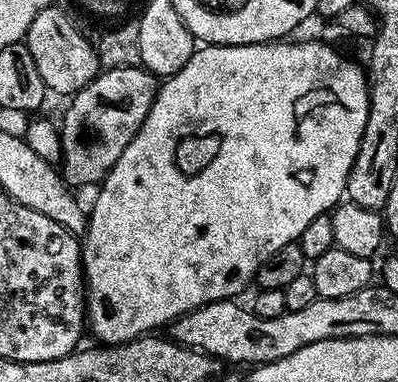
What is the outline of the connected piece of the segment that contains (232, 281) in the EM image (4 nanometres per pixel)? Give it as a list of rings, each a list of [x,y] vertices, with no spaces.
[[[304,40],[301,44],[284,43],[288,42],[197,47],[190,62],[159,85],[150,114],[146,114],[138,134],[134,134],[130,146],[122,150],[122,158],[114,162],[99,185],[100,193],[92,208],[90,204],[88,226],[82,236],[80,254],[86,285],[86,320],[91,335],[93,332],[101,345],[125,344],[138,336],[155,333],[163,324],[164,327],[171,325],[182,314],[193,312],[210,302],[239,297],[239,292],[255,281],[258,266],[262,266],[274,250],[282,250],[282,246],[299,241],[302,230],[306,230],[314,218],[331,213],[341,203],[360,139],[366,130],[368,77],[361,65],[359,68],[354,61],[343,60],[328,44],[319,44],[316,40]]]

